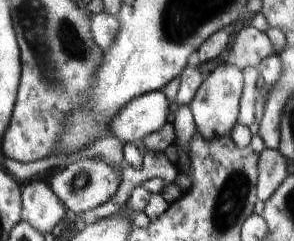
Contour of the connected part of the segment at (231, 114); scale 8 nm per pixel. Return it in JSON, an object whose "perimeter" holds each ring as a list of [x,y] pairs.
{"perimeter":[[[219,65],[219,69],[211,75],[207,75],[203,79],[203,85],[199,87],[195,99],[191,101],[191,111],[193,111],[193,119],[197,125],[197,131],[203,135],[203,139],[207,139],[209,143],[219,141],[223,137],[231,137],[235,127],[237,127],[237,119],[241,113],[241,95],[243,95],[243,69],[237,65]]]}

